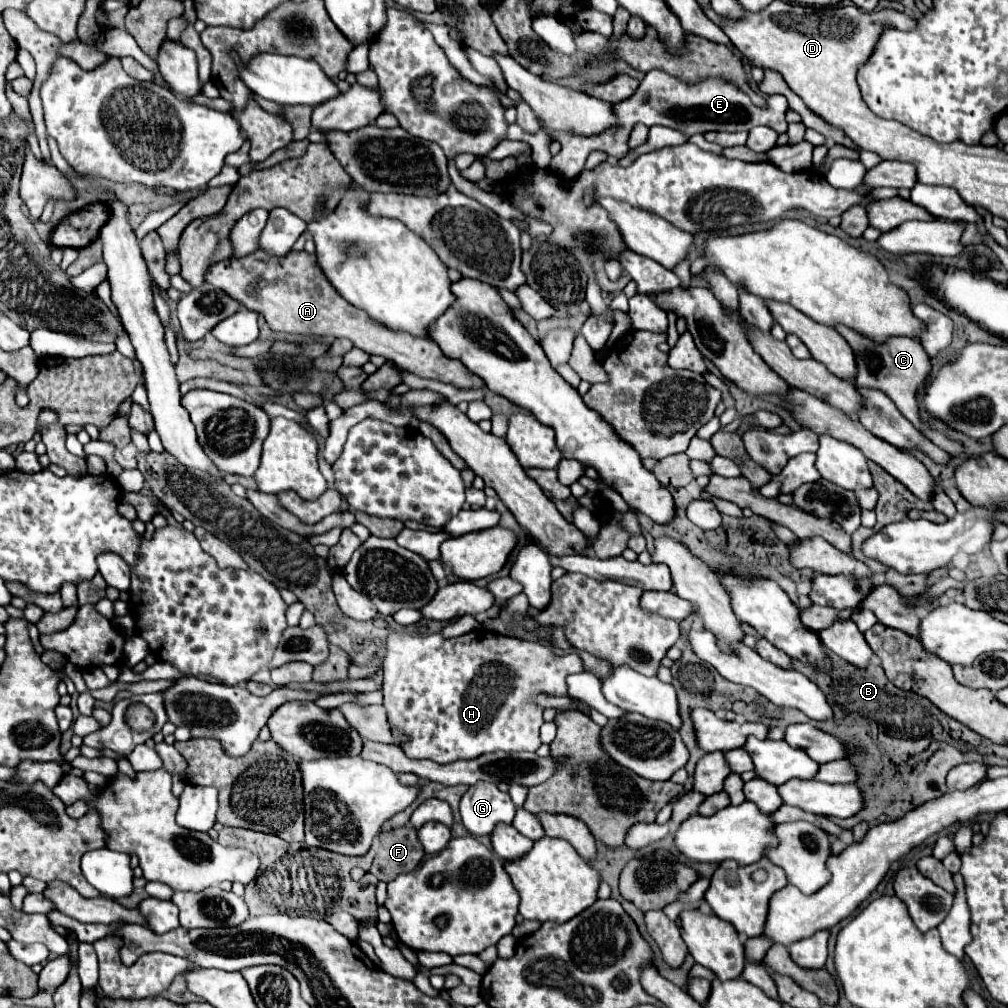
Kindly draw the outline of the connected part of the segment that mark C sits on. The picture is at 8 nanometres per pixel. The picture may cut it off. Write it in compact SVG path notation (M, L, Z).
M836 325L836 331L846 339L846 343L852 347L856 357L856 381L858 385L870 385L874 389L882 389L900 409L900 413L916 427L920 429L932 443L936 443L940 449L948 453L960 453L962 447L956 441L946 439L942 433L936 433L918 419L918 401L914 397L916 389L924 385L928 373L930 373L930 359L926 357L926 351L922 349L920 341L914 337L890 337L884 343L876 343L854 329L848 329L846 325Z

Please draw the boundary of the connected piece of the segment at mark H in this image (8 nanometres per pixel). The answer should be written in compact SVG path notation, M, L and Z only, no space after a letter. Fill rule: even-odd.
M474 629L466 635L460 637L452 637L452 639L444 639L442 635L434 633L434 635L420 635L420 633L400 633L400 631L390 631L388 639L386 639L386 657L384 657L384 685L382 685L382 693L384 693L384 707L388 711L390 723L398 729L398 733L406 733L410 737L410 741L406 745L402 745L404 753L412 759L432 759L440 765L458 761L458 759L474 759L480 757L482 753L492 753L492 751L536 751L542 743L540 743L540 727L544 723L542 719L542 709L538 709L534 705L534 697L536 693L550 693L556 697L564 697L566 695L566 675L570 673L580 673L582 671L582 659L578 657L578 653L568 653L568 655L556 655L550 647L542 645L542 643L534 643L534 641L522 641L522 639L512 639L512 637L504 637L486 629Z

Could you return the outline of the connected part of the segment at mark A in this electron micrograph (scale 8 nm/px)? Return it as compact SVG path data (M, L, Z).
M254 251L240 259L230 257L214 263L204 275L204 281L230 293L236 301L242 301L246 309L264 315L272 331L338 339L346 337L368 355L382 355L384 359L396 363L400 369L406 369L418 377L436 379L456 385L460 389L484 387L484 381L478 375L470 373L460 361L448 359L438 347L434 347L432 341L426 341L424 337L414 337L410 333L392 331L374 319L370 321L370 317L362 309L350 305L330 285L330 281L318 267L316 255L308 255L304 251L290 251L286 257L266 257L266 253L262 251Z

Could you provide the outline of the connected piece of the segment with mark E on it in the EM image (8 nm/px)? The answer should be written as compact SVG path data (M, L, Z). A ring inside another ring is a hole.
M650 71L640 83L636 95L630 101L614 105L614 109L618 109L618 117L622 117L622 125L626 125L626 129L632 129L636 123L644 123L646 127L664 125L686 135L708 131L750 131L758 125L766 125L776 133L786 133L788 129L788 123L784 119L788 101L784 95L770 95L764 107L756 107L750 97L746 97L746 93L742 93L734 83L722 77L708 77L700 83L690 85L674 75ZM646 95L650 99L646 99Z

